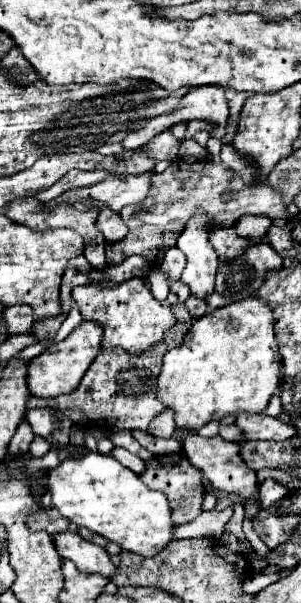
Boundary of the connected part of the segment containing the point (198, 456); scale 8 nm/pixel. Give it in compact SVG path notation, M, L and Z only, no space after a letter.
M189 432L189 434L183 438L183 452L185 452L187 460L189 460L197 470L201 470L201 472L207 476L207 480L211 482L213 488L225 490L225 492L235 492L235 494L239 494L243 500L249 500L249 498L255 498L255 500L257 500L257 498L259 498L255 472L253 472L253 470L247 470L247 466L243 466L243 460L239 458L239 444L237 444L237 442L225 442L225 440L219 438L219 436L201 438L199 434Z

